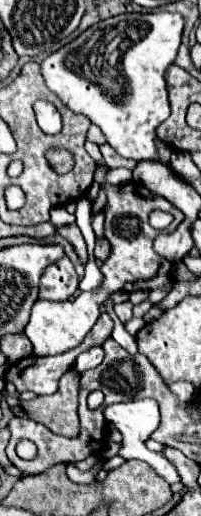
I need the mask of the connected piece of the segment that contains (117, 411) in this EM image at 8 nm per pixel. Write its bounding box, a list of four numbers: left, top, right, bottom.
[103,398,181,484]

